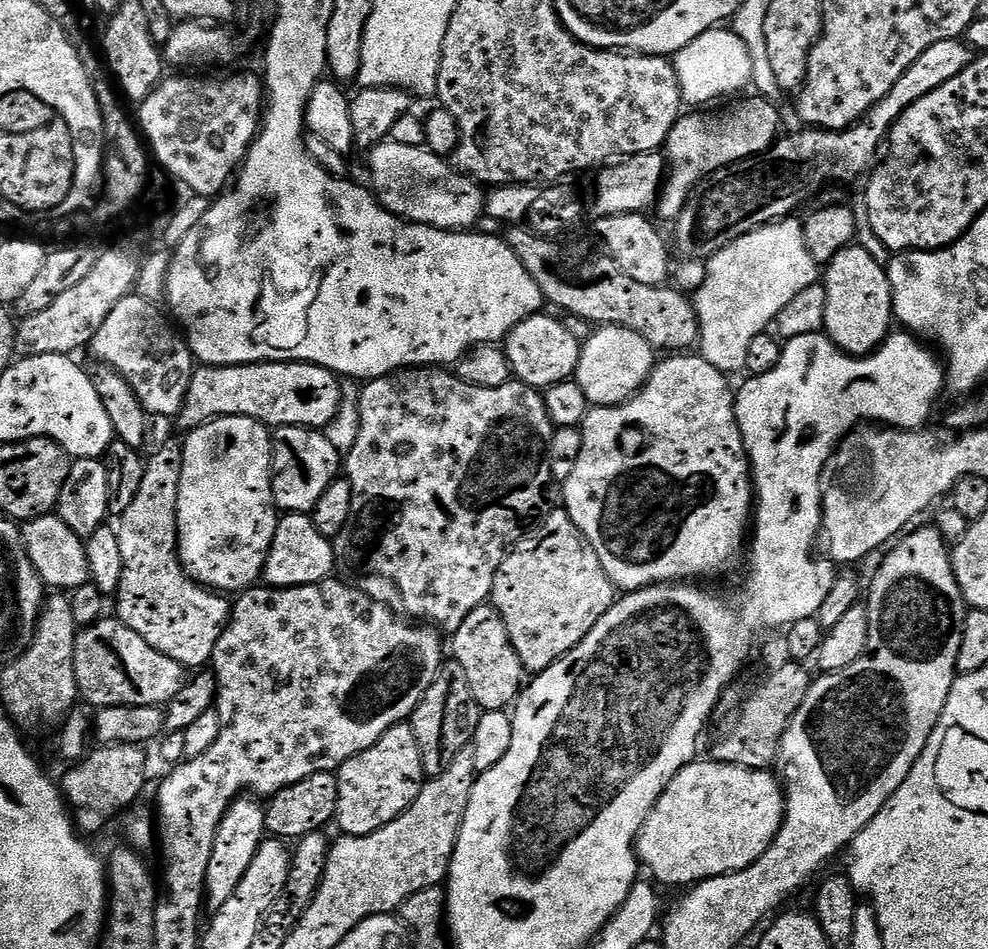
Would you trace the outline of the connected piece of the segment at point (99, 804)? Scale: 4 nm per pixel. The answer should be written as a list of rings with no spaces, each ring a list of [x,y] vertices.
[[[113,744],[97,749],[97,752],[89,751],[83,760],[73,763],[69,767],[72,769],[64,776],[64,784],[62,780],[62,795],[67,807],[74,813],[74,823],[81,833],[100,832],[107,826],[108,820],[114,819],[116,815],[117,819],[125,810],[131,809],[139,801],[136,799],[143,794],[144,779],[148,776],[148,756],[141,745]]]

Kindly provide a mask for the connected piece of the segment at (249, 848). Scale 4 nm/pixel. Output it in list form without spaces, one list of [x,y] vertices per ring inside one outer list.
[[[244,794],[226,810],[222,818],[222,826],[218,828],[218,834],[214,840],[214,854],[210,858],[210,866],[206,866],[204,890],[209,913],[222,910],[222,905],[229,900],[230,894],[234,894],[238,882],[242,882],[242,877],[246,874],[254,854],[258,854],[258,846],[262,846],[262,842],[266,839],[268,827],[264,809],[265,805],[259,799]]]

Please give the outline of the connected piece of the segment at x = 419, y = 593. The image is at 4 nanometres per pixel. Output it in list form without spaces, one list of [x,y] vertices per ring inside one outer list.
[[[440,366],[402,368],[399,372],[367,381],[361,388],[364,389],[359,389],[358,392],[358,439],[346,453],[346,479],[352,487],[352,505],[346,526],[342,526],[342,530],[332,540],[336,563],[341,569],[364,567],[385,576],[396,587],[396,592],[400,595],[400,604],[409,612],[409,617],[417,616],[412,618],[439,626],[445,633],[454,633],[458,626],[462,626],[462,622],[466,622],[466,614],[470,614],[478,606],[489,603],[498,566],[502,566],[512,545],[522,539],[524,523],[527,520],[539,521],[545,515],[544,491],[547,490],[548,484],[553,483],[552,471],[548,465],[548,444],[552,440],[554,425],[550,414],[546,414],[544,397],[537,389],[529,384],[522,384],[515,378],[502,386],[470,386],[470,382],[462,382],[455,371],[445,370]]]

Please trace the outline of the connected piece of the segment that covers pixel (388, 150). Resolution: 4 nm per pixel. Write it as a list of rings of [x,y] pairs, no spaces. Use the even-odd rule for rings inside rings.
[[[391,138],[376,145],[367,153],[368,172],[372,175],[371,191],[380,202],[381,208],[393,212],[402,220],[411,220],[414,224],[425,224],[431,228],[447,228],[449,232],[472,230],[486,212],[486,192],[471,176],[457,172],[445,157],[436,156],[427,147],[404,146]]]

